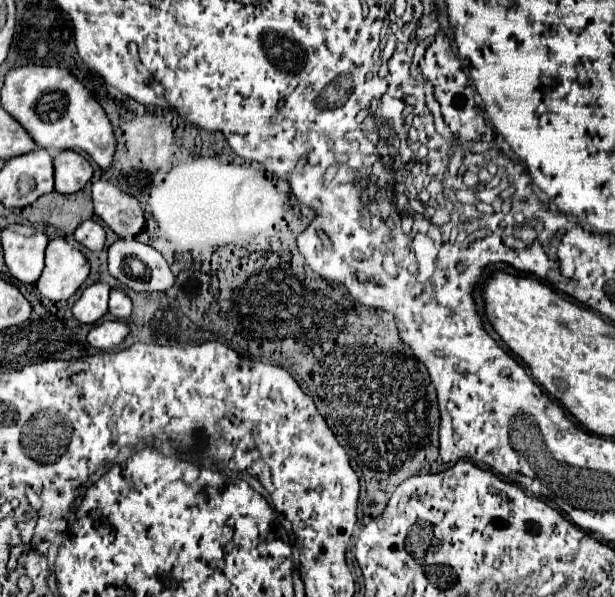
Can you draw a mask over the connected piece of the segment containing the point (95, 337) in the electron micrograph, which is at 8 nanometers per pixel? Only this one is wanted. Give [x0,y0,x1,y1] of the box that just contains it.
[87,320,129,350]

